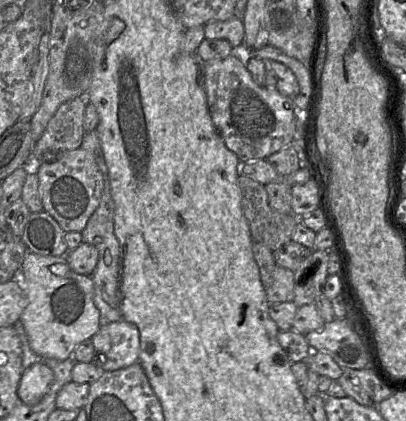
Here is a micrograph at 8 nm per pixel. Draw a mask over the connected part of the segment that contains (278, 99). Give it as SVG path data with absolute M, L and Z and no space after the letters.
M237 55L204 62L204 87L212 122L239 161L266 159L291 144L295 133L293 100L276 88L256 84Z

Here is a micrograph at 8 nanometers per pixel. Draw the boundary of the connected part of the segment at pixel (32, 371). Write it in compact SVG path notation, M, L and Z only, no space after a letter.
M34 363L23 371L18 396L26 405L36 405L48 391L54 374L43 363Z

